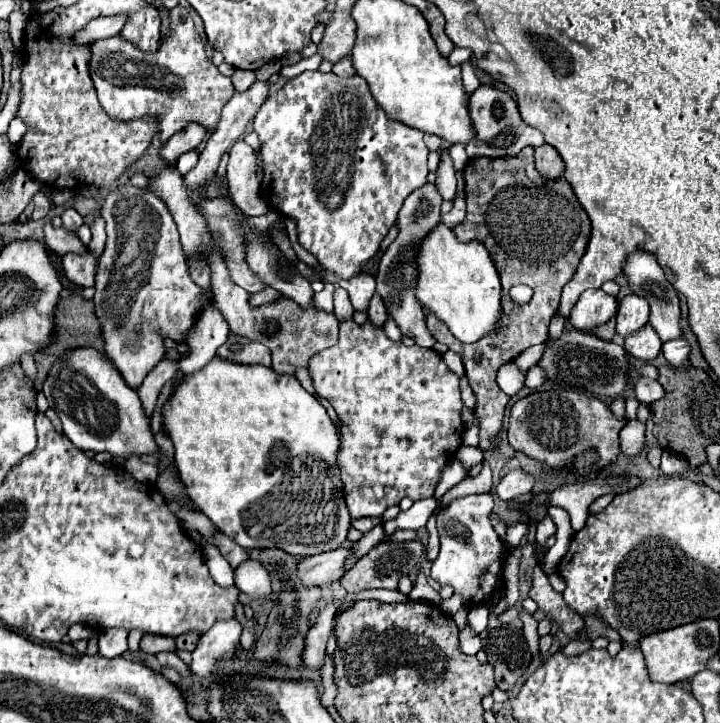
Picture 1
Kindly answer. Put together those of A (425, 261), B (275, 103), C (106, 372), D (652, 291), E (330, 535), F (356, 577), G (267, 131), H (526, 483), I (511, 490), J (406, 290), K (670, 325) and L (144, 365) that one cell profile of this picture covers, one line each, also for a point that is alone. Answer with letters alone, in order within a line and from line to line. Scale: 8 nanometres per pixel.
A
B G
C
D K
E
F
H I
J
L

